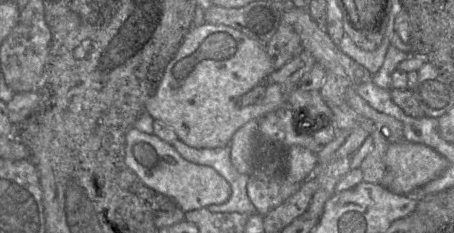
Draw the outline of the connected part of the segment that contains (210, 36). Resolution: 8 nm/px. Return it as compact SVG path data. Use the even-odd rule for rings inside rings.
M205 23L193 26L185 36L178 53L169 63L164 76L147 101L145 111L154 120L172 128L182 142L197 149L214 149L230 145L235 132L251 120L260 120L267 114L285 106L287 93L277 83L266 83L273 73L272 61L265 46L251 39L241 31L225 25ZM258 85L265 86L264 98L250 105L241 105L242 98Z

